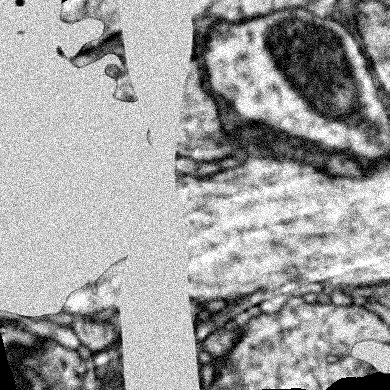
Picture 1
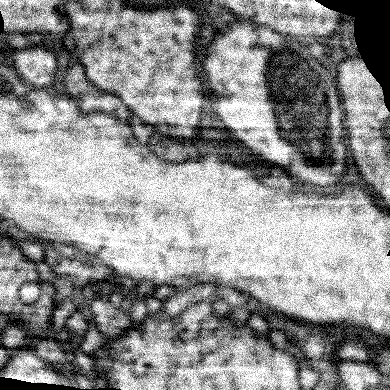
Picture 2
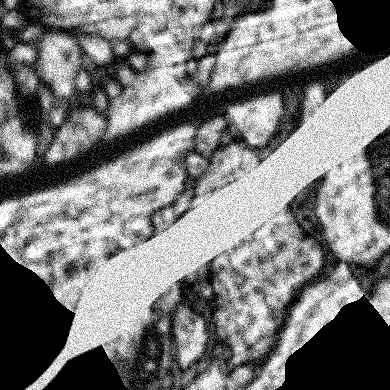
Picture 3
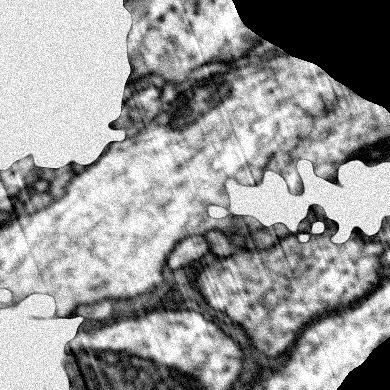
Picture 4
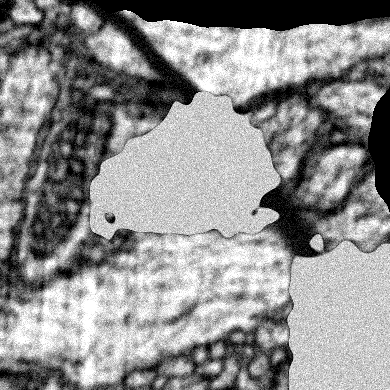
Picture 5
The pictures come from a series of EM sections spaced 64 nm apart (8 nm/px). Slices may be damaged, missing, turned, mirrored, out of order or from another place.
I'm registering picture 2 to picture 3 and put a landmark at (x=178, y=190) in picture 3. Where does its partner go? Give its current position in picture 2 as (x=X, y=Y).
(x=115, y=117)

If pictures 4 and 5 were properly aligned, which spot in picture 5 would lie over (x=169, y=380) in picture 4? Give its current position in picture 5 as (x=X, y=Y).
(x=96, y=146)

